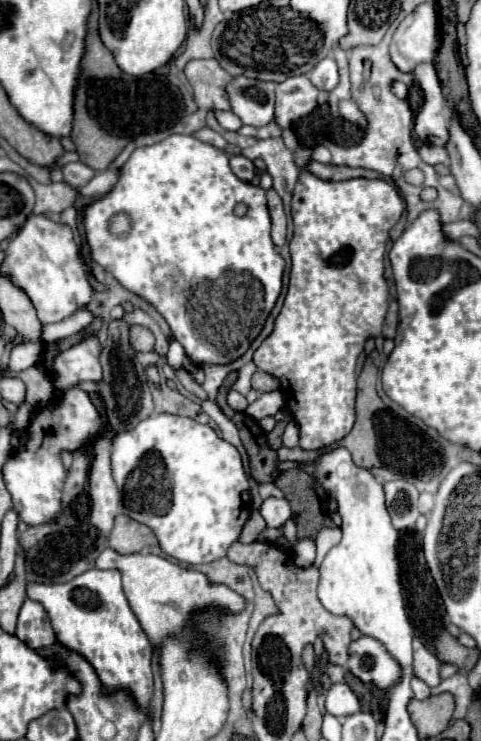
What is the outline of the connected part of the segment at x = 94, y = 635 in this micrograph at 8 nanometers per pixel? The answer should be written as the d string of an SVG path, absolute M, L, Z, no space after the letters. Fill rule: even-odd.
M90 569L88 573L82 573L80 577L74 577L72 581L60 585L28 583L26 595L32 601L44 605L58 641L84 655L92 663L102 679L102 685L108 691L130 691L136 703L146 713L150 713L152 645L124 597L120 573L116 569Z

